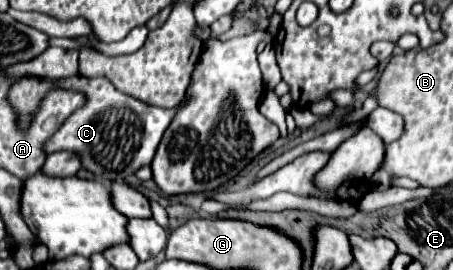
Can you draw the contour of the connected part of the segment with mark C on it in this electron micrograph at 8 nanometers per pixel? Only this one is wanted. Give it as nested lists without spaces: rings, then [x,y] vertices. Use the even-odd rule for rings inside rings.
[[[74,75],[62,79],[60,85],[64,89],[76,89],[86,93],[88,101],[84,107],[74,111],[64,121],[64,125],[50,137],[50,141],[46,141],[44,145],[46,153],[54,153],[54,151],[76,153],[84,169],[110,183],[118,179],[126,179],[128,175],[136,173],[140,167],[152,163],[164,131],[168,129],[176,111],[184,107],[188,101],[188,97],[184,97],[174,109],[158,109],[154,105],[144,105],[144,101],[120,93],[104,77],[88,79],[82,75]]]

